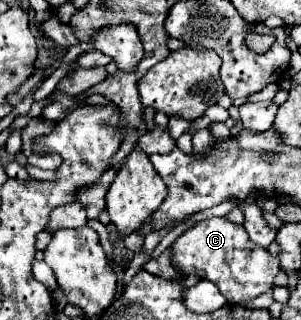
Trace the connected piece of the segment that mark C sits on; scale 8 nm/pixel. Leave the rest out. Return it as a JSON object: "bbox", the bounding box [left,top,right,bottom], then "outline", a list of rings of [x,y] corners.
{"bbox":[172,218,280,302],"outline":[[[226,218],[198,222],[172,244],[172,250],[172,264],[176,264],[182,274],[196,274],[214,282],[228,302],[246,302],[260,296],[274,286],[274,276],[280,272],[278,260],[266,248],[252,244],[242,224],[232,224]]]}

